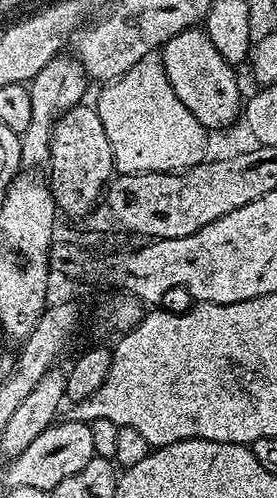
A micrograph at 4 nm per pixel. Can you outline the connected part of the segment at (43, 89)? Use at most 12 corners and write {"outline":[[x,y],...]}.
{"outline":[[70,54],[29,81],[32,122],[22,162],[45,165],[54,124],[83,103],[88,77]]}

